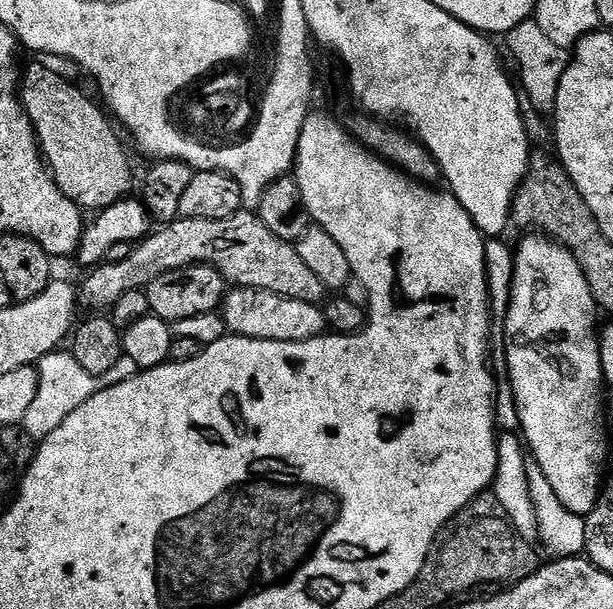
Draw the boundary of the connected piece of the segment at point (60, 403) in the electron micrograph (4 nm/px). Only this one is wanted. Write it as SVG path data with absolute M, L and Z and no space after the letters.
M59 348L36 363L38 399L34 401L32 411L32 423L34 422L32 434L38 440L47 438L49 434L56 432L56 428L60 428L60 424L64 424L64 420L68 420L68 416L72 416L72 412L76 412L80 404L84 404L84 400L92 400L96 392L104 388L112 388L116 384L124 384L124 380L140 372L133 360L128 360L123 356L120 360L116 360L116 368L108 368L108 372L96 375L86 371L85 368L80 368L80 360L76 360L73 353L66 351L65 354L64 351L65 349Z

